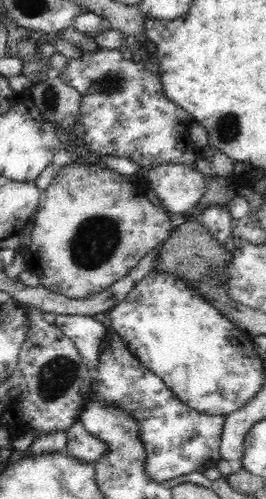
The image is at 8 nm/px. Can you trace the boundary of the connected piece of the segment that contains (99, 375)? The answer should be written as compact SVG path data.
M112 335L108 339L108 346L102 349L97 356L97 372L91 383L92 399L104 405L117 407L127 411L139 426L138 437L144 444L146 457L147 474L156 482L174 481L181 475L192 472L204 472L216 465L221 459L220 444L223 431L225 415L208 415L196 411L186 403L183 403L178 396L157 376L144 366L134 354L132 354L127 343L124 343L118 335Z

